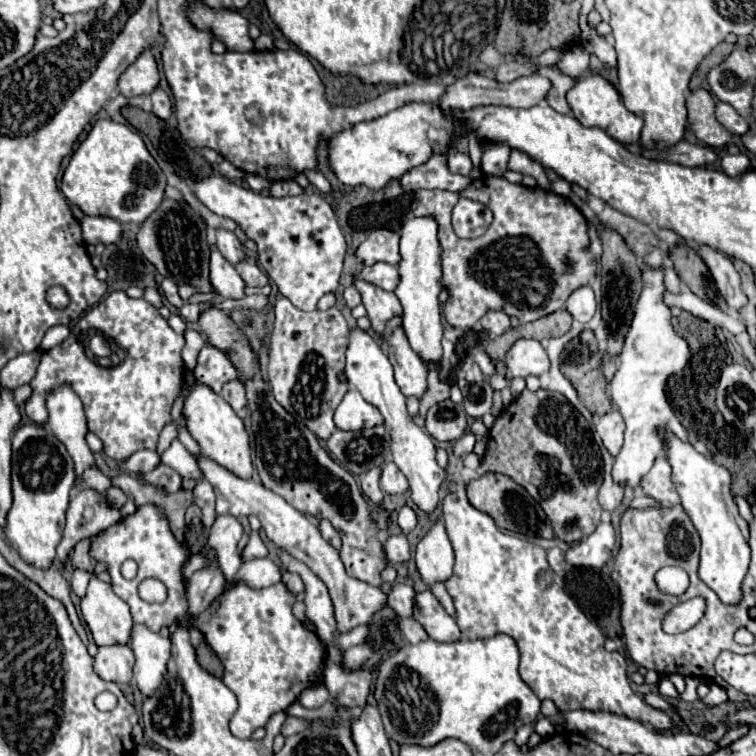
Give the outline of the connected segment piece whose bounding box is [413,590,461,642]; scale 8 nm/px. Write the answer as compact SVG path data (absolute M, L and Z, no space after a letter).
M423 590L415 594L413 618L425 628L429 638L437 642L455 642L461 636L457 622L443 610L443 606L437 602L431 590Z

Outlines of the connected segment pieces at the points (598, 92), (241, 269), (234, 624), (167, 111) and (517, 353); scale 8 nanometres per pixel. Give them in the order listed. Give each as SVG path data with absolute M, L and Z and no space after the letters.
M589 74L583 78L577 78L575 86L567 92L567 100L569 100L569 108L573 112L573 116L583 124L583 126L597 126L601 130L605 130L607 136L615 138L621 144L631 144L631 142L639 142L639 132L643 126L643 120L639 116L635 116L633 112L629 112L623 106L623 100L619 96L619 92L615 90L613 84L609 84L603 76L599 74Z
M241 262L235 266L235 270L239 272L239 276L243 278L245 284L251 284L251 286L265 286L269 280L265 276L265 272L257 266L257 264L249 264L249 262Z
M281 582L261 590L235 584L215 598L203 614L191 620L221 660L225 668L223 682L239 698L239 710L229 726L231 734L241 740L251 738L275 712L285 710L297 700L303 688L317 682L321 676L325 646L293 616L293 602L293 594Z
M157 88L153 94L151 94L151 100L153 100L153 114L159 116L161 120L169 120L173 116L173 106L171 106L171 100L169 96Z
M517 340L507 352L507 370L511 376L541 376L549 370L549 356L537 340Z

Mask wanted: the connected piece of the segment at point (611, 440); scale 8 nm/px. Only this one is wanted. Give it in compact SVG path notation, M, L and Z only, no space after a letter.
M617 410L607 412L597 420L597 432L605 444L605 448L617 456L621 446L623 446L623 432L625 432L625 422Z

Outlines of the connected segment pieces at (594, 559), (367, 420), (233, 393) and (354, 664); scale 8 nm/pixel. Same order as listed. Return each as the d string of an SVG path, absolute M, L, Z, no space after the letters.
M601 522L591 536L587 536L581 542L573 544L565 552L565 560L571 566L601 568L611 558L613 546L615 546L613 526L611 526L611 522Z
M351 388L335 410L335 426L339 430L363 430L383 424L381 412L373 408L355 388Z
M227 382L223 386L223 390L221 390L221 396L223 396L223 400L227 400L231 404L231 408L235 412L239 412L241 408L245 408L247 400L245 400L245 390L243 390L241 382Z
M361 646L361 648L349 648L349 650L345 650L345 656L343 656L343 662L345 662L345 666L347 668L351 668L351 670L357 670L369 656L371 656L371 652L373 652L373 648L369 648L369 646Z

